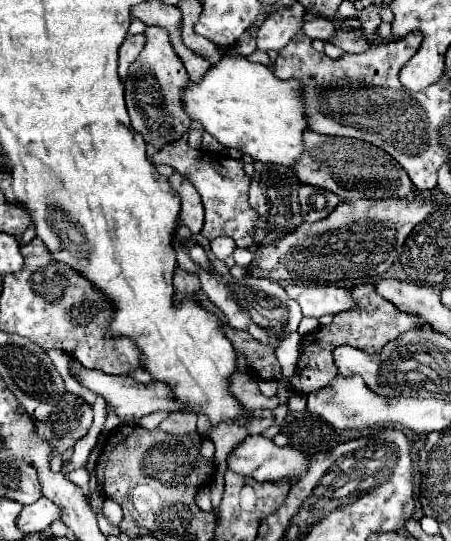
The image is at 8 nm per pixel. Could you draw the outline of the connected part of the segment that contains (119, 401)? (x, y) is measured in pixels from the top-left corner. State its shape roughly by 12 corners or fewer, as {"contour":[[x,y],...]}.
{"contour":[[70,360],[70,376],[102,396],[122,424],[180,410],[164,382],[140,384]]}

